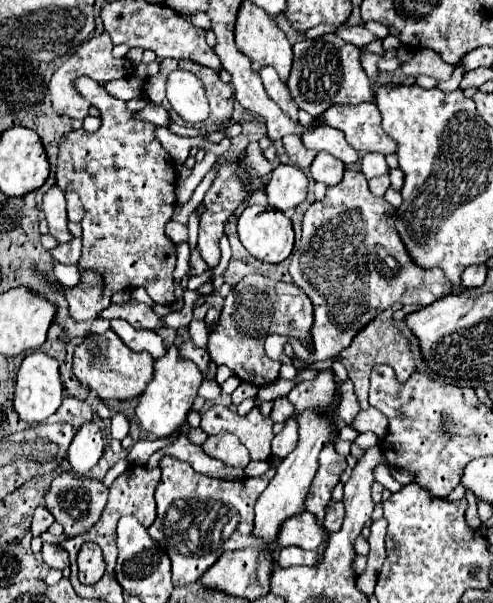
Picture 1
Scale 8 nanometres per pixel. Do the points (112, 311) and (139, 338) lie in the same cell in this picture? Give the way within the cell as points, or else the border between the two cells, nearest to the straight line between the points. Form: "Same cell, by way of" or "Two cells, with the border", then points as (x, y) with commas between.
Two cells, with the border (111, 322), (114, 319), (125, 319), (126, 321), (129, 321), (135, 328), (156, 330)

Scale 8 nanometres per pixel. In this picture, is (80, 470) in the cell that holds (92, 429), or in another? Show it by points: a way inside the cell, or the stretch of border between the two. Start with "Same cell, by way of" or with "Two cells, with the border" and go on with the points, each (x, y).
Same cell, by way of (82, 450)

